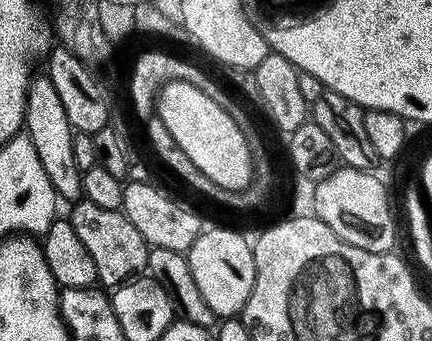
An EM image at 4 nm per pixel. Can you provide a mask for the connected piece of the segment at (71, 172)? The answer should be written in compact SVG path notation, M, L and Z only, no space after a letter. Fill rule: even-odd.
M35 74L30 80L30 88L26 94L26 121L24 135L33 158L44 165L44 173L48 173L48 181L56 189L59 200L74 201L83 194L81 169L76 165L76 157L72 150L76 132L68 121L68 113L64 113L64 104L60 102L60 93L56 93L56 85L52 85L49 74Z

